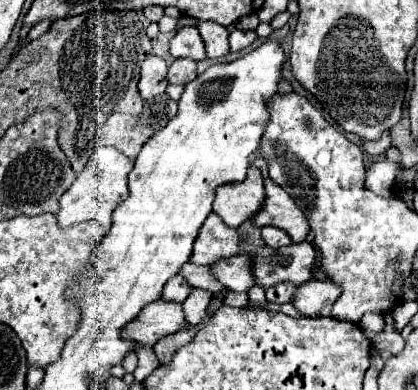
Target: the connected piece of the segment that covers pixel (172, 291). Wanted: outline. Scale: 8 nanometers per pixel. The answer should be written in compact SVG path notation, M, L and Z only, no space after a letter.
M178 274L178 276L174 276L174 278L170 278L166 282L162 300L178 300L178 302L184 302L188 298L190 290L192 290L192 286Z

